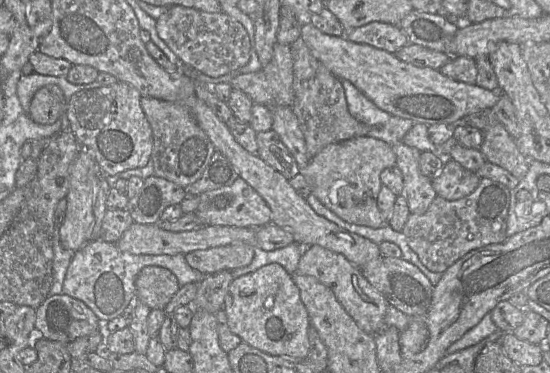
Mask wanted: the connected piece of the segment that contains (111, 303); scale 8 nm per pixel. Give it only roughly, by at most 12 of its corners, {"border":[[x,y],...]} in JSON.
{"border":[[53,233],[48,296],[67,294],[106,323],[137,300],[146,266],[179,286],[207,275],[185,254],[135,255],[91,240],[72,252]]}

